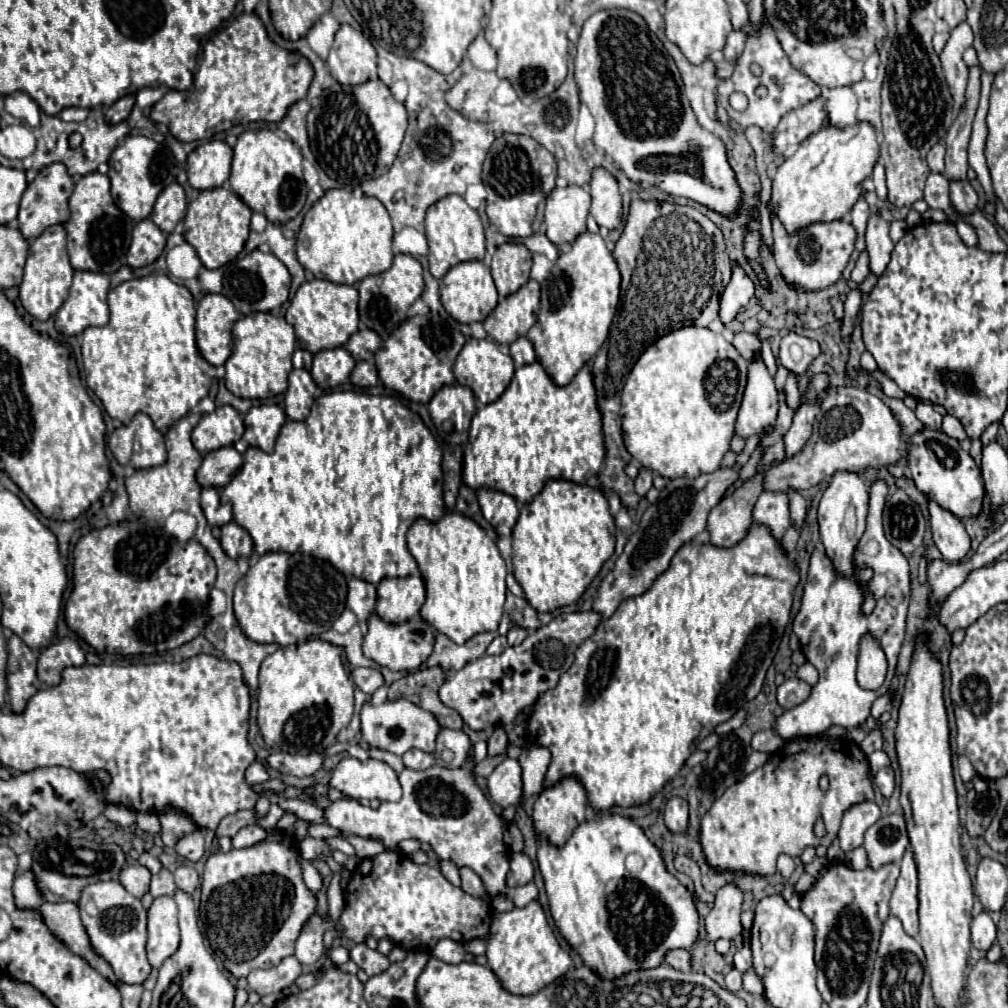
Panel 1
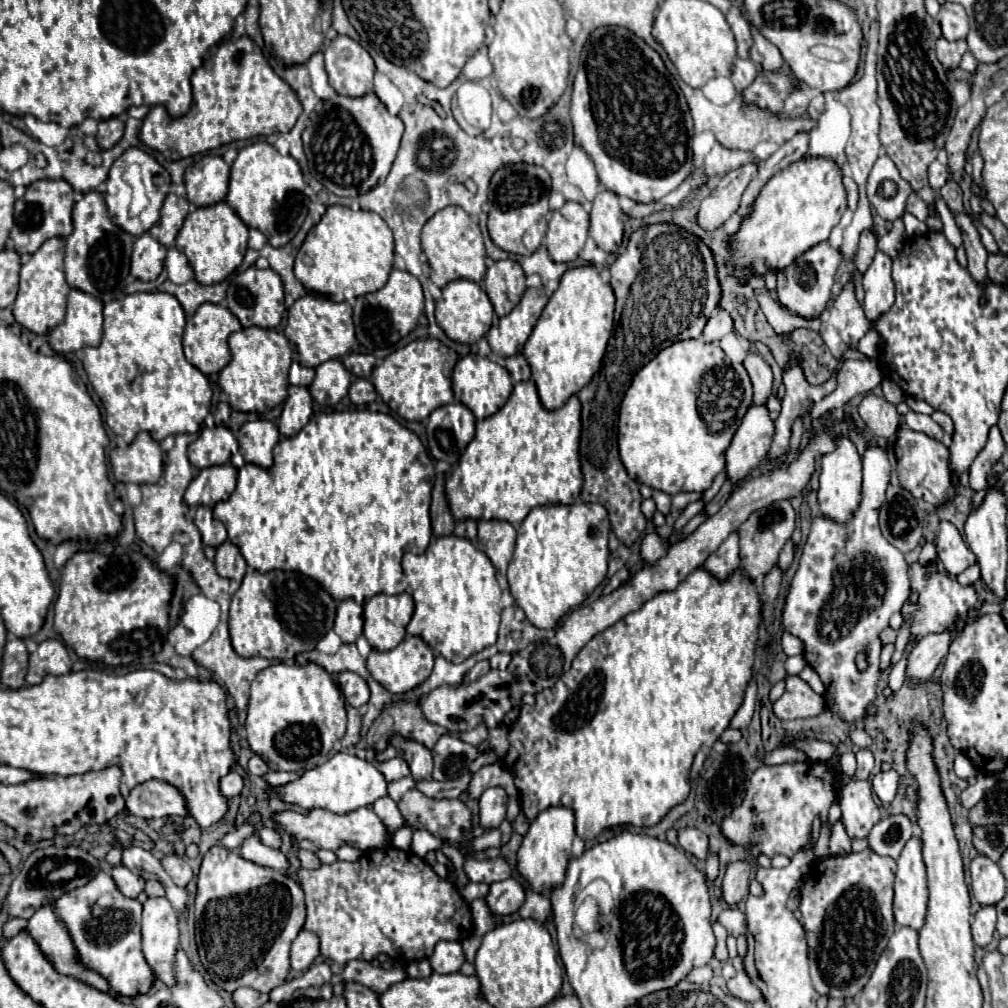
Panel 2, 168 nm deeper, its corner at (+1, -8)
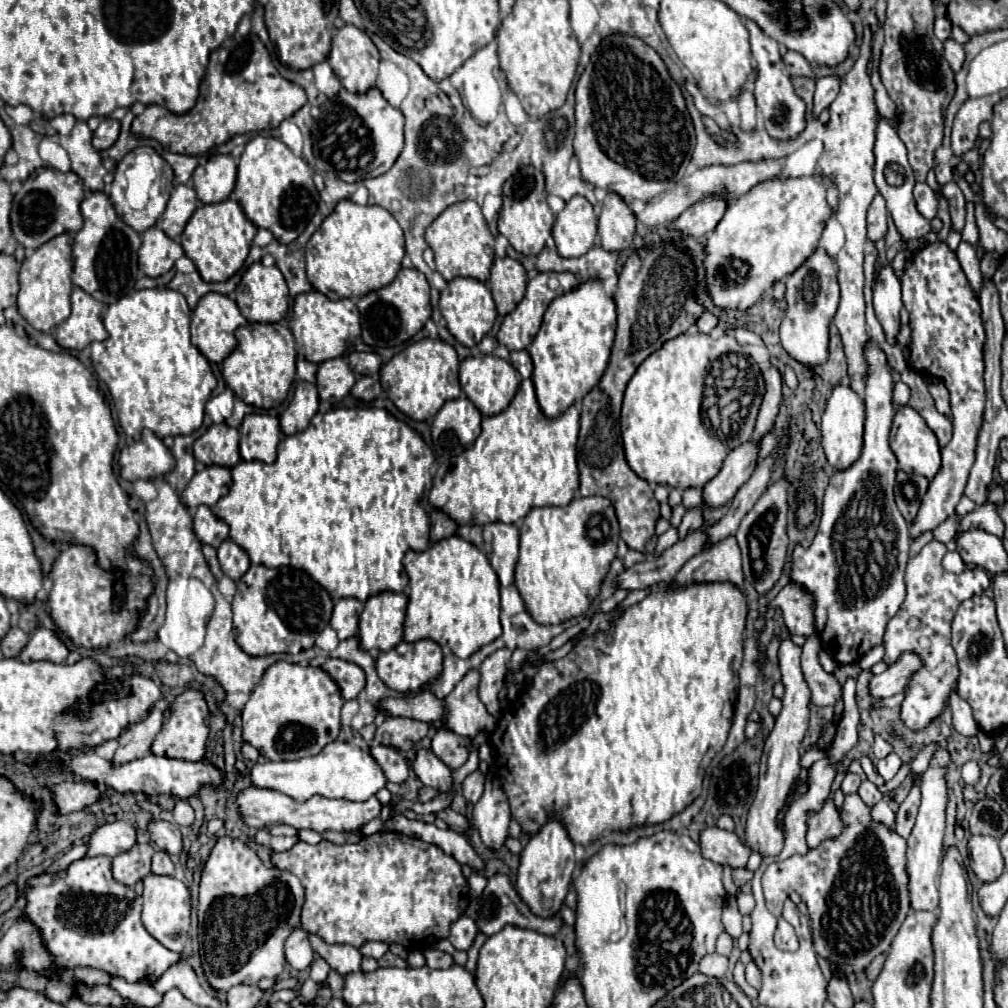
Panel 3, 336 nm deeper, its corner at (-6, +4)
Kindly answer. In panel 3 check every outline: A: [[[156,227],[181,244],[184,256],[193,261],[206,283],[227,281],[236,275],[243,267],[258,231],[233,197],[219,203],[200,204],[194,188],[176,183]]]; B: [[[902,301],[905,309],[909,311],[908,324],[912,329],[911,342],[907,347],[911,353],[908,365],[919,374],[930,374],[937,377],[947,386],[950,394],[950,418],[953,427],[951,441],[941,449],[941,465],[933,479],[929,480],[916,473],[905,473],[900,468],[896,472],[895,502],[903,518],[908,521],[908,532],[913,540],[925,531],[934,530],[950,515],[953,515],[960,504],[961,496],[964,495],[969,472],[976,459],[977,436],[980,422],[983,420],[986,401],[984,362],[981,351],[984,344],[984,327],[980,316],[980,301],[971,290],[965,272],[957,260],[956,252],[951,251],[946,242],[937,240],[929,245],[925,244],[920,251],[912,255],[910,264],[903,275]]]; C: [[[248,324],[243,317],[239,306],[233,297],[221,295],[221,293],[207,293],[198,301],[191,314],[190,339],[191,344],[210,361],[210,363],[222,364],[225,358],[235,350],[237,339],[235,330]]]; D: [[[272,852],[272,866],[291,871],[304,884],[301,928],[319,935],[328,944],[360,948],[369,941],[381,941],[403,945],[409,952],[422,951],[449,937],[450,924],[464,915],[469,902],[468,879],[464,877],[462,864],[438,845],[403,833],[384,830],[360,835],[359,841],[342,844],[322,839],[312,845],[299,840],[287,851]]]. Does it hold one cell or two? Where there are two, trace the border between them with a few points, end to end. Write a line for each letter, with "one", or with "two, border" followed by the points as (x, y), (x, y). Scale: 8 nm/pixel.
A: two, border (200, 204), (186, 221), (177, 239), (178, 241)
B: two, border (930, 480), (919, 502), (910, 524)
C: one
D: one

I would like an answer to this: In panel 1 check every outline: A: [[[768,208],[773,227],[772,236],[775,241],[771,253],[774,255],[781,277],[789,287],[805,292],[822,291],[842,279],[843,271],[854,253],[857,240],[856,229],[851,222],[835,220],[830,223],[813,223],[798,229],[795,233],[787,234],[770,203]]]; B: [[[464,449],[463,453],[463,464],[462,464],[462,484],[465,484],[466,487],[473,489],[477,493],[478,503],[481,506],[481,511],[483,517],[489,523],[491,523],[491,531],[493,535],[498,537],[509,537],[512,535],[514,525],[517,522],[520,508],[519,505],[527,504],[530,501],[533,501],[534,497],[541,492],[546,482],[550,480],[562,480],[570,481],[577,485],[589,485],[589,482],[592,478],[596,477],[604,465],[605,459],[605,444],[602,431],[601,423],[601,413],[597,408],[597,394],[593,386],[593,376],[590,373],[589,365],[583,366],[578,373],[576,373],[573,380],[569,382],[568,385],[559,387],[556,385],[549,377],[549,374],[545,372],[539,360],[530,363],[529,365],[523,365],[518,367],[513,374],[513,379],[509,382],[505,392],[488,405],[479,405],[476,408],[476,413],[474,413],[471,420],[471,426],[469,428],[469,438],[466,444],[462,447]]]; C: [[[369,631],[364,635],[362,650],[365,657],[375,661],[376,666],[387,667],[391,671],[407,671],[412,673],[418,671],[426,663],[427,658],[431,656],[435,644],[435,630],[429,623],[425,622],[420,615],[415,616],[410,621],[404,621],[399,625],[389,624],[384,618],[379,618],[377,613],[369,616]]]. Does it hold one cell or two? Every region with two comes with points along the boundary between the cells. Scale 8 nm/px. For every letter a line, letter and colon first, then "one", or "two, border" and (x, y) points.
A: one
B: two, border (476, 492), (481, 487), (496, 489), (509, 494), (519, 504)
C: one

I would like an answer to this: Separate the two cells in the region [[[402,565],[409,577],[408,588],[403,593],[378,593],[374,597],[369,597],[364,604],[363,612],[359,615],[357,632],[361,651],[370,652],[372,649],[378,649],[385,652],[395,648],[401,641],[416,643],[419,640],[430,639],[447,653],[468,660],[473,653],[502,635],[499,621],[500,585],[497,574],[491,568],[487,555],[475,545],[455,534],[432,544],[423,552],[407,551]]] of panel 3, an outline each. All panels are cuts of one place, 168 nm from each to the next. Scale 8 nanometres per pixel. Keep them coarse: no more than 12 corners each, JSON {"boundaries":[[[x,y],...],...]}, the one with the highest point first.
{"boundaries":[[[407,551],[403,641],[468,660],[502,635],[487,555]],[[406,592],[369,597],[359,615],[359,649],[403,641]]]}

